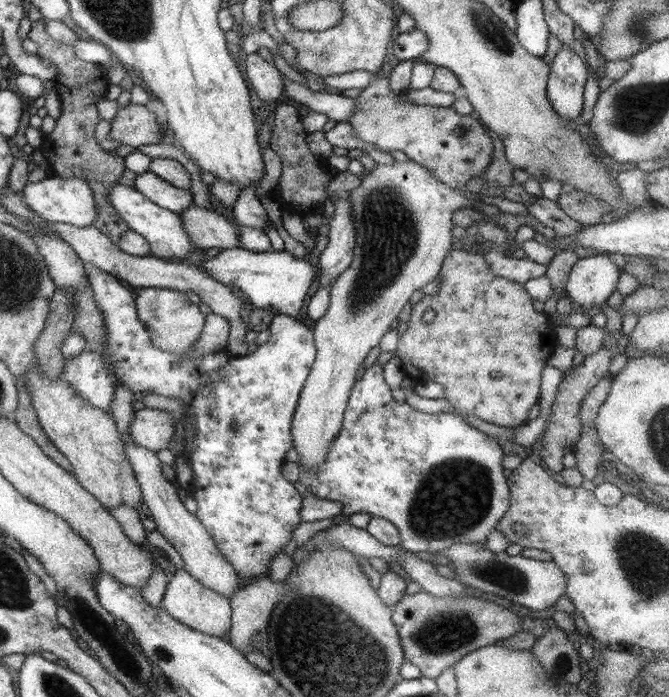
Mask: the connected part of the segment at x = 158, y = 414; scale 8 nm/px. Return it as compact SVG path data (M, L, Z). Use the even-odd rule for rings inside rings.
M138 407L128 425L128 436L136 446L148 450L168 449L176 422L166 411Z

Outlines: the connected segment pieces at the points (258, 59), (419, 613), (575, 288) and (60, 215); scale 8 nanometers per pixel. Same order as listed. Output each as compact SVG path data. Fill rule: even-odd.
M257 52L249 54L245 62L246 75L260 100L270 104L283 95L282 75L274 63L264 60Z
M422 590L405 594L391 612L406 660L415 664L429 679L440 676L444 669L456 664L470 651L494 645L530 626L528 616L514 614L492 601L473 596L438 598Z
M598 253L597 255L581 258L573 266L569 274L569 281L566 287L569 294L568 298L570 298L570 301L573 300L586 308L604 305L610 295L616 292L621 271L607 254Z
M59 176L46 177L38 182L28 183L24 190L23 201L26 206L35 212L43 220L66 223L77 227L85 227L93 224L96 218L96 207L92 189L89 188L84 178L60 178Z

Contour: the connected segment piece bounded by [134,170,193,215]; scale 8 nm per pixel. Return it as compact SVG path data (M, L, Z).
M150 170L144 172L144 174L137 174L134 187L148 200L179 215L184 209L193 204L192 193L172 186Z

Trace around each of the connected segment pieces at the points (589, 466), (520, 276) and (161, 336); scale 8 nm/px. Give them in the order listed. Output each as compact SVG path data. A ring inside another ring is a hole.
M588 429L581 433L581 438L574 450L578 459L577 468L585 480L591 480L598 474L598 465L602 463L603 450L599 445L597 429Z
M490 252L484 255L492 274L524 284L531 278L545 275L547 266L528 258L511 259L506 253Z
M144 288L136 299L138 318L149 330L152 344L170 354L182 354L194 347L205 328L204 314L186 295L168 288Z

